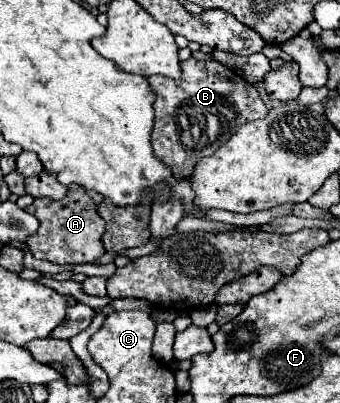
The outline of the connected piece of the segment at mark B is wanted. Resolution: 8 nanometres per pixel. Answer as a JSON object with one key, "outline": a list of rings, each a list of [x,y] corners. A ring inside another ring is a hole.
{"outline":[[[189,58],[189,60],[181,62],[181,70],[183,70],[183,74],[177,80],[171,80],[171,78],[165,78],[165,76],[151,76],[149,78],[149,84],[153,86],[155,96],[157,96],[155,104],[153,104],[155,124],[153,124],[151,144],[153,144],[153,150],[157,152],[157,156],[173,170],[175,176],[189,178],[193,174],[195,164],[201,158],[213,156],[245,122],[265,118],[267,108],[265,108],[255,86],[247,84],[241,78],[233,78],[233,74],[215,60],[203,62],[203,60]]]}

